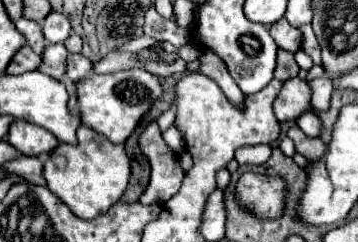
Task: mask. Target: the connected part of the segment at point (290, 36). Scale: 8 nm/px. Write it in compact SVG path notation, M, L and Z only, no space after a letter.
M281 17L279 21L275 21L269 27L269 31L271 31L271 37L275 39L277 47L287 49L291 53L295 53L301 47L301 31L295 29L295 27L291 27L285 17Z

